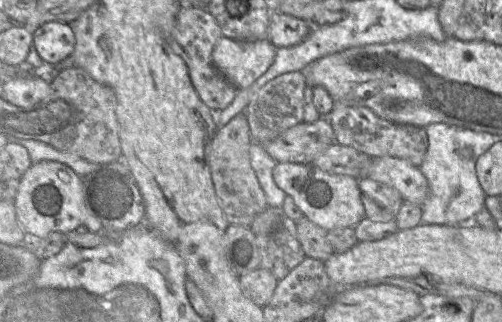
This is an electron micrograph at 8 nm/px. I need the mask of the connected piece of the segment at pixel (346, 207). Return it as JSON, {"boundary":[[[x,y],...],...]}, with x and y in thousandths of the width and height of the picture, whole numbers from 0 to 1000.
{"boundary":[[[552,503],[544,528],[550,571],[580,606],[622,689],[643,708],[709,705],[729,671],[713,556],[689,540],[663,540],[624,506]]]}

